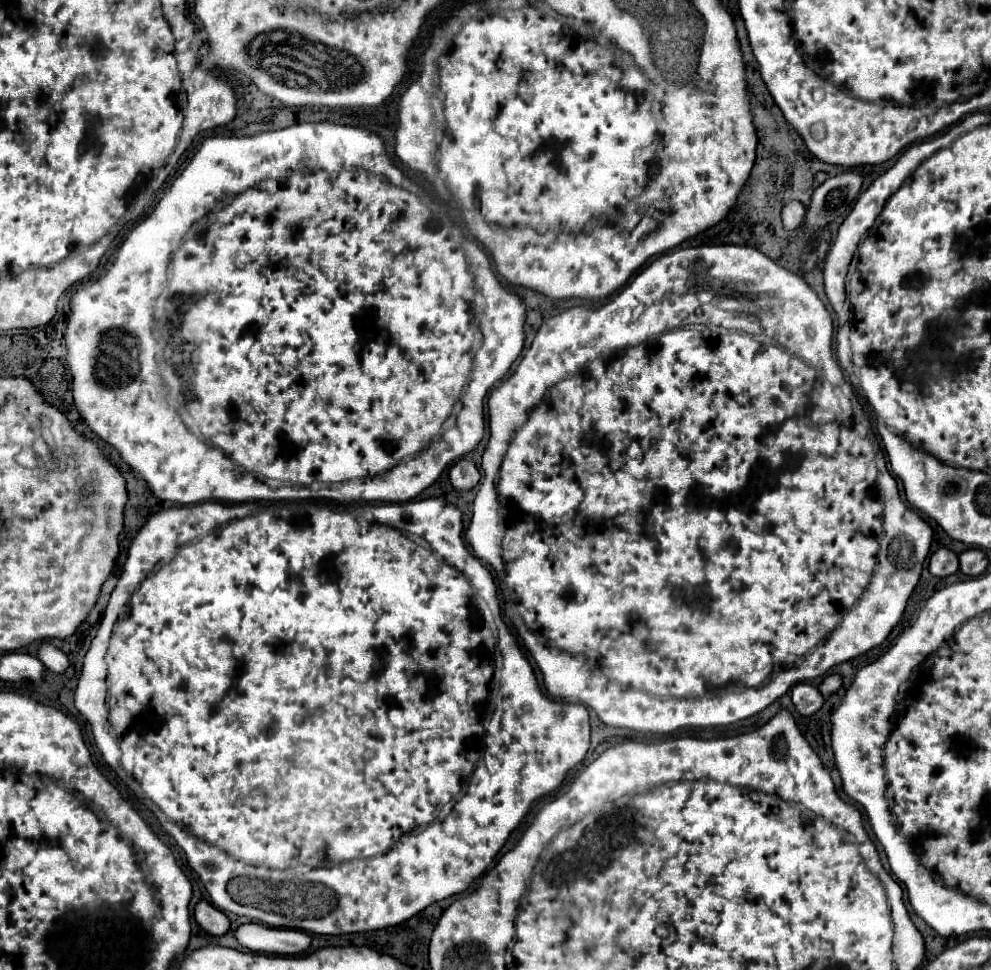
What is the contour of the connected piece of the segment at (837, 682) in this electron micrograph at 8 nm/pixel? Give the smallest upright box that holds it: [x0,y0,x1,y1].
[818,674,842,698]

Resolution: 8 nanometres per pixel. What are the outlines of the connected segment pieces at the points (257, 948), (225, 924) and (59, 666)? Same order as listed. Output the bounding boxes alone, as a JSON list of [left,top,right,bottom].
[[236,924,312,954],[194,900,230,936],[38,642,68,674]]

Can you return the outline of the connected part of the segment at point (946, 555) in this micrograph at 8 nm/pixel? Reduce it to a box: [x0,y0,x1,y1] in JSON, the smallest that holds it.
[928,548,958,576]

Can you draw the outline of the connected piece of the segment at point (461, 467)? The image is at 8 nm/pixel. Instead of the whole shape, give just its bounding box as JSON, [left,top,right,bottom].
[450,460,480,490]

